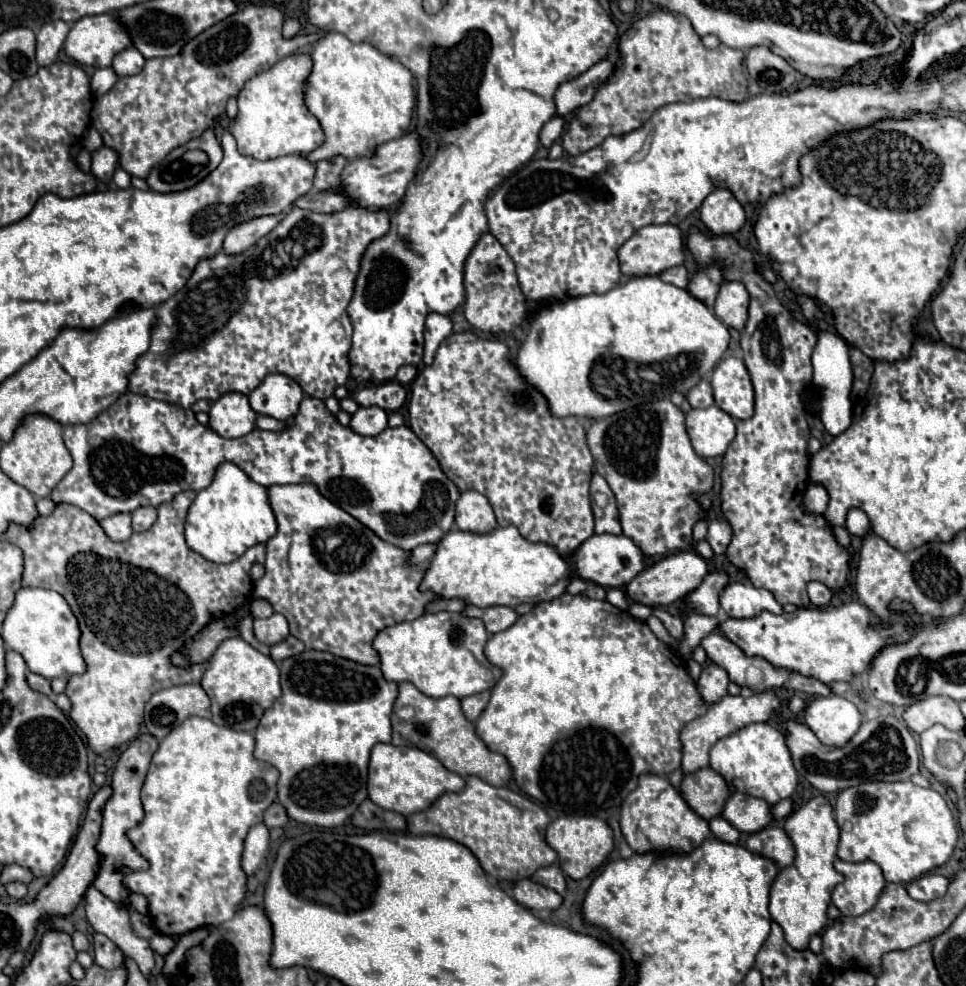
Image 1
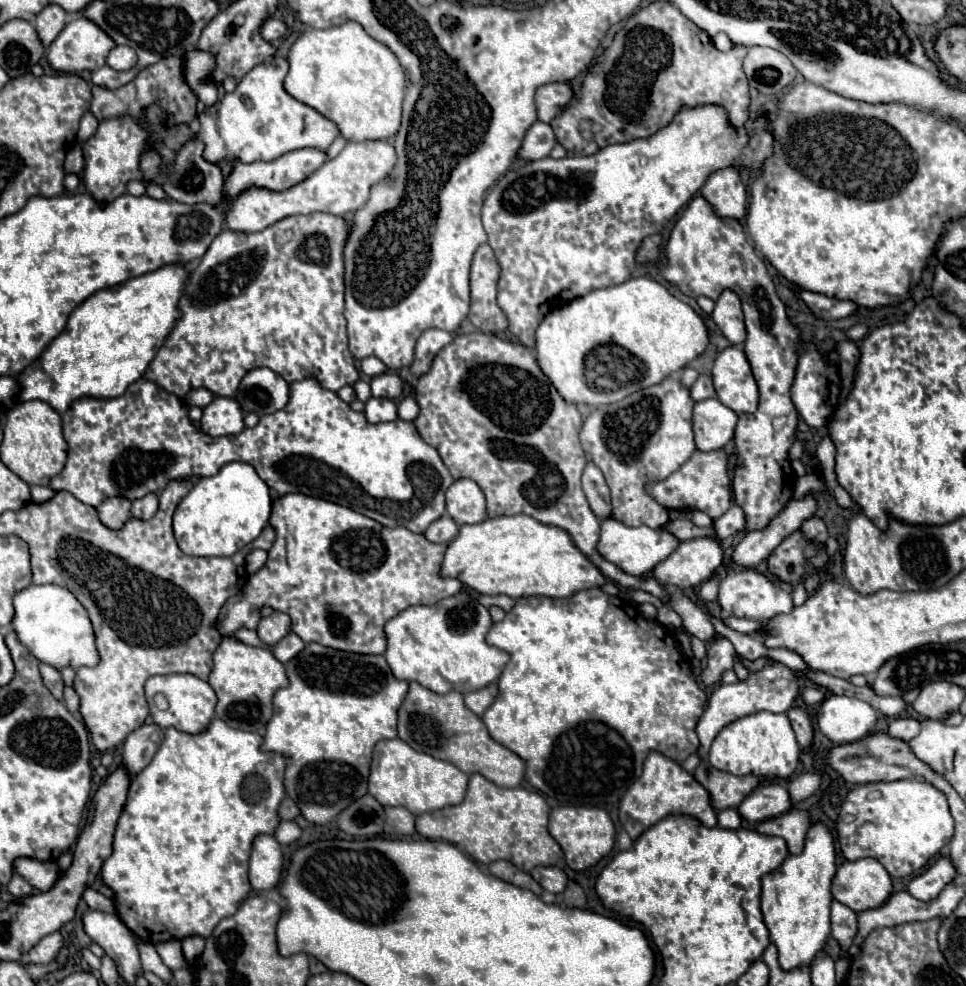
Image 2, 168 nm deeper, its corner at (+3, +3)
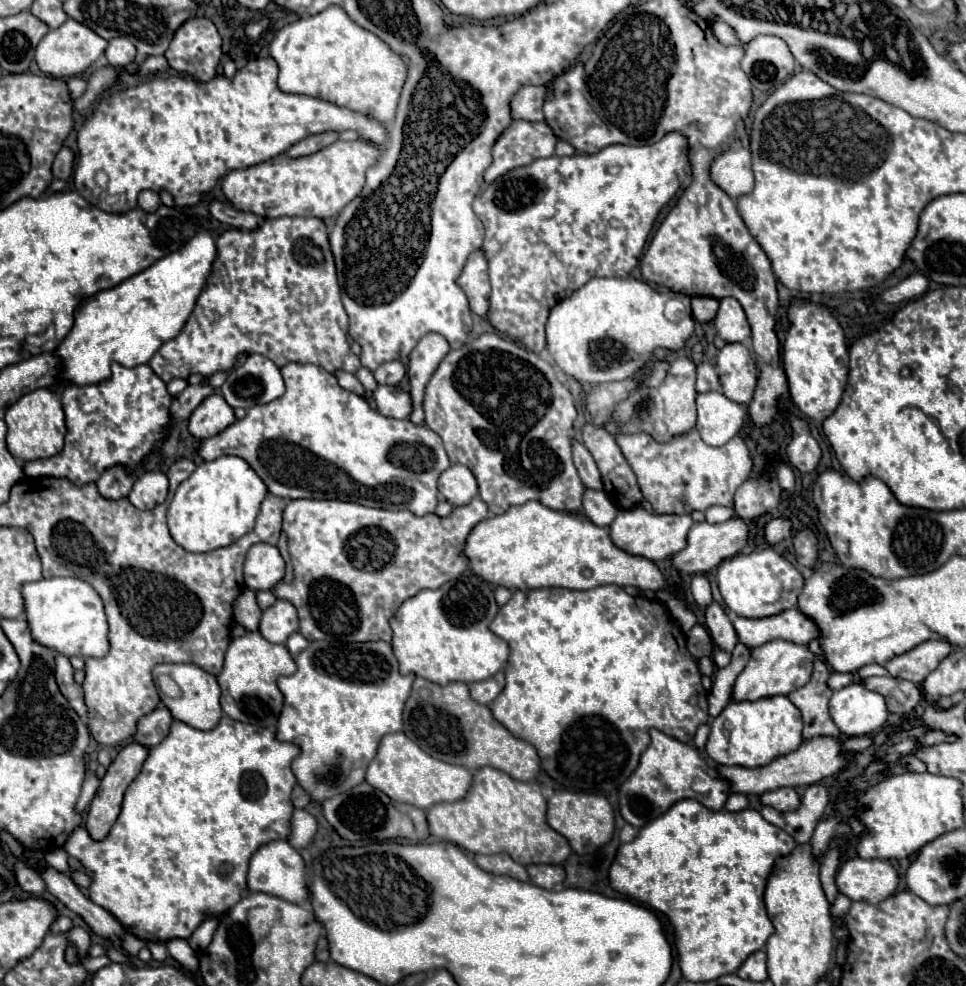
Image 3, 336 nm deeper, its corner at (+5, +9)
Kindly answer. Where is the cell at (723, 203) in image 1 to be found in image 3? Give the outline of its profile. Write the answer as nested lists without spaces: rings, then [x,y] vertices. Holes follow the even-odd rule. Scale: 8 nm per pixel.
[[[736,148],[720,154],[710,166],[710,178],[720,186],[732,200],[750,194],[754,186],[750,150]]]

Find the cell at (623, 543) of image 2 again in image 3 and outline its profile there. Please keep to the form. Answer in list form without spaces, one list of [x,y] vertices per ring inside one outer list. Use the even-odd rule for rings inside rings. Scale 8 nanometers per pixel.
[[[642,506],[632,510],[620,510],[614,522],[610,524],[610,538],[614,546],[620,550],[632,554],[632,556],[644,556],[652,562],[664,560],[676,552],[680,552],[686,546],[686,534],[692,526],[692,518],[688,514],[684,516],[670,516],[670,514],[648,514]]]

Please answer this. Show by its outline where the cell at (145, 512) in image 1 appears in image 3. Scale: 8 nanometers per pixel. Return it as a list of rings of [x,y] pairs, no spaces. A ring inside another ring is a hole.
[[[144,472],[140,478],[134,482],[132,492],[128,494],[128,500],[138,508],[138,510],[150,510],[166,500],[168,494],[168,478],[164,472]]]

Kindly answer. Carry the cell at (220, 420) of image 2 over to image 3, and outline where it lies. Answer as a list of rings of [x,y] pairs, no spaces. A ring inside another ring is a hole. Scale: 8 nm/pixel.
[[[210,394],[204,398],[204,402],[192,412],[188,430],[192,432],[194,438],[210,438],[220,434],[224,428],[228,428],[232,422],[236,422],[234,408],[220,398],[220,394]]]

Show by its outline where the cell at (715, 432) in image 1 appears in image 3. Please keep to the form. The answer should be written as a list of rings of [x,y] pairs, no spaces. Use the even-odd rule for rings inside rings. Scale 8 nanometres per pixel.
[[[704,392],[696,398],[698,422],[696,430],[710,446],[722,446],[734,438],[746,418],[740,404],[728,400],[722,392]]]

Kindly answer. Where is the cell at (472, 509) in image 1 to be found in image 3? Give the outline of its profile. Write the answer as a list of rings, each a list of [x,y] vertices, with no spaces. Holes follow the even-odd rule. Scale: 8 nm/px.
[[[454,464],[440,476],[438,492],[452,506],[466,506],[468,502],[472,502],[472,498],[478,496],[478,484],[474,474],[466,466]]]

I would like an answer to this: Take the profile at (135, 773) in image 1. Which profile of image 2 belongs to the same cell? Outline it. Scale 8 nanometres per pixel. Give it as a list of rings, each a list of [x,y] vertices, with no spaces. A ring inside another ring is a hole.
[[[144,724],[126,738],[122,758],[124,766],[130,772],[130,778],[134,778],[142,768],[150,764],[162,740],[164,740],[164,730],[158,724]]]

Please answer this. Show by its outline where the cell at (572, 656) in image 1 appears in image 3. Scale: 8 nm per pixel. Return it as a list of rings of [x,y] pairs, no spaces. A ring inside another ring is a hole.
[[[598,586],[590,590],[566,590],[566,588],[536,588],[536,590],[516,590],[512,598],[498,610],[494,622],[490,624],[490,630],[502,638],[510,646],[510,658],[504,668],[506,674],[506,686],[500,692],[500,696],[492,702],[490,710],[492,716],[512,732],[512,736],[532,744],[542,760],[542,770],[556,780],[566,790],[588,790],[588,794],[610,794],[618,790],[626,778],[636,770],[642,752],[648,748],[648,730],[656,728],[664,732],[666,736],[672,736],[688,746],[694,744],[694,732],[700,724],[706,724],[710,720],[708,716],[708,702],[706,702],[706,690],[700,682],[700,670],[696,660],[686,650],[684,634],[678,626],[672,624],[668,610],[660,602],[650,602],[642,596],[628,596],[620,586]]]

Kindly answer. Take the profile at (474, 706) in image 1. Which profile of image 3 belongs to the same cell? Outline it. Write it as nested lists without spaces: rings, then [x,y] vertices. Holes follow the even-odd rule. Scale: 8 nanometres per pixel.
[[[498,672],[496,676],[492,676],[492,678],[488,678],[488,680],[470,684],[470,698],[472,698],[474,702],[478,702],[478,704],[490,706],[492,700],[500,694],[502,688],[504,688],[504,674]]]

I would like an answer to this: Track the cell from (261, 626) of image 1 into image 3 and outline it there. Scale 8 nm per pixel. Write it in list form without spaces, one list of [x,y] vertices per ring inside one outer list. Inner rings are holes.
[[[276,600],[274,606],[262,612],[258,632],[272,644],[284,644],[286,638],[298,630],[296,608],[286,600]]]

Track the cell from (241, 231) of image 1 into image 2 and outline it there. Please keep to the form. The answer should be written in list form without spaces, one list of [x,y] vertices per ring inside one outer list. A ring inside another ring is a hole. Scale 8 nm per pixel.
[[[364,140],[364,142],[348,142],[346,148],[332,160],[326,160],[316,172],[308,178],[298,182],[296,186],[274,192],[260,186],[250,186],[240,192],[232,208],[226,216],[226,226],[236,232],[260,232],[266,226],[276,224],[282,218],[296,216],[296,214],[312,214],[312,212],[326,212],[334,216],[346,216],[356,212],[366,204],[370,186],[378,180],[384,180],[394,168],[394,146],[382,140]]]

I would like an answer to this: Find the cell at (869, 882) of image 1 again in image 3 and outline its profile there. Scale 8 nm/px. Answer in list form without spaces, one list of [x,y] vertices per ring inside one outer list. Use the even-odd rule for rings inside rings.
[[[844,860],[836,874],[838,890],[850,900],[880,904],[898,886],[898,874],[886,860]]]

